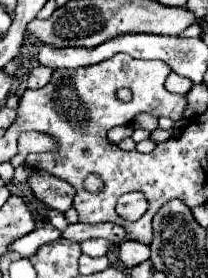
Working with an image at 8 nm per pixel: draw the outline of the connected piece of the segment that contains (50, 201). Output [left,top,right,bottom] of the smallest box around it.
[28,170,76,212]

